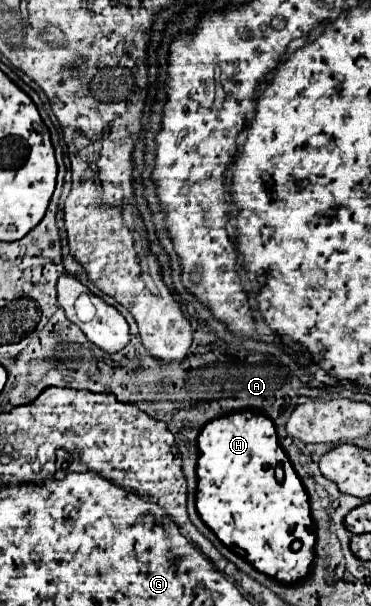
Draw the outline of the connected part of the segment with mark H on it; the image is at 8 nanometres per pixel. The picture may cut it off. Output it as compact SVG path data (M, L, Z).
M250 410L222 416L202 428L198 448L202 454L198 458L196 508L206 526L224 546L238 550L248 562L252 562L258 572L278 580L280 584L296 584L296 580L304 580L304 576L312 572L314 564L316 526L310 516L308 492L302 488L286 452L280 448L272 420Z

